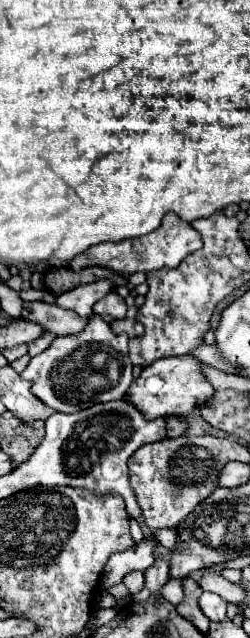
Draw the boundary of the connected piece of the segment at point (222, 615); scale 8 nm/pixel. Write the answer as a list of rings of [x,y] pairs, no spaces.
[[[206,591],[200,597],[200,609],[204,611],[204,615],[210,621],[222,621],[222,619],[226,619],[226,607],[228,607],[228,603],[220,595],[214,595],[214,593]]]

